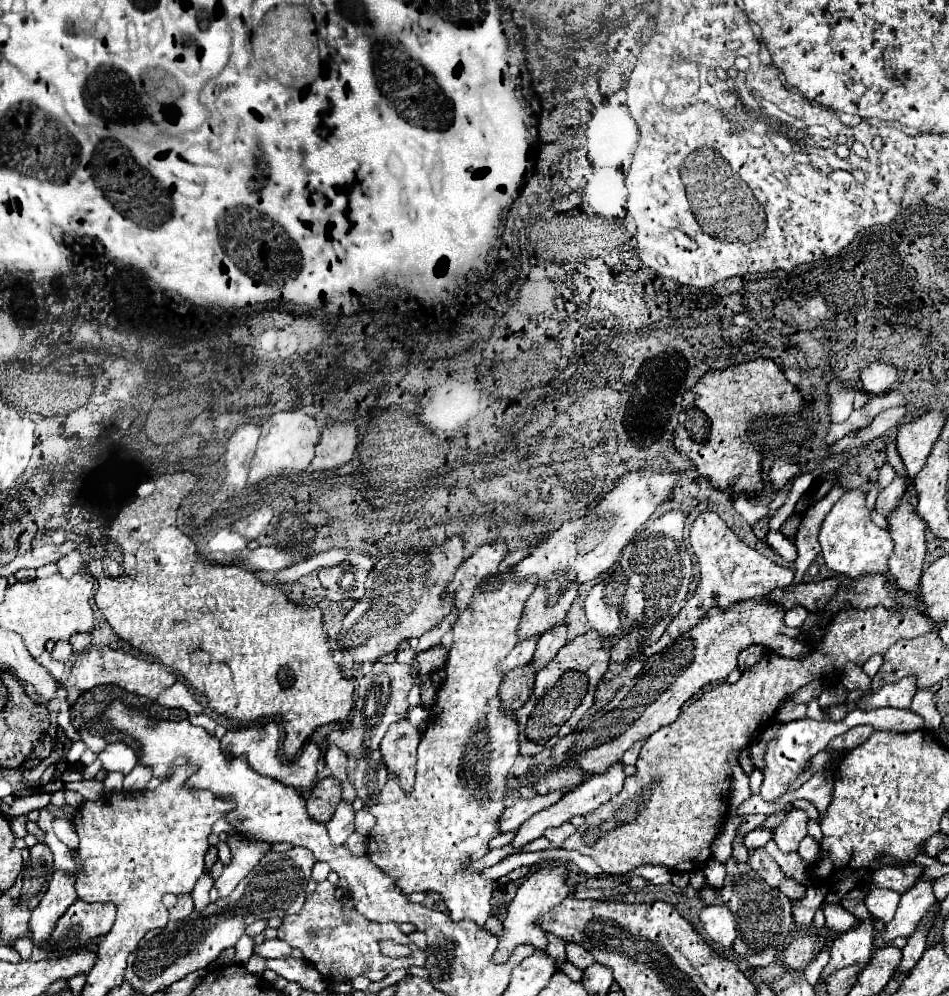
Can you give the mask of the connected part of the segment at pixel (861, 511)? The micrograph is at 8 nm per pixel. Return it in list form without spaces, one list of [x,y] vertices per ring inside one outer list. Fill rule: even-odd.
[[[849,490],[837,500],[821,526],[819,542],[825,564],[837,574],[859,578],[865,574],[885,574],[889,570],[887,560],[891,556],[891,536],[887,536],[887,530],[873,524],[865,506],[865,492],[861,490]]]

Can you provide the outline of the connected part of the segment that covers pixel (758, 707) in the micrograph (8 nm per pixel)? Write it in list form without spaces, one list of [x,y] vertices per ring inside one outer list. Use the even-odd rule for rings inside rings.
[[[845,608],[837,612],[835,618],[827,624],[827,632],[823,634],[823,638],[807,642],[807,656],[795,660],[769,652],[753,668],[745,670],[739,682],[721,682],[709,686],[709,690],[701,698],[681,710],[679,718],[673,724],[661,728],[645,740],[635,762],[635,774],[627,776],[619,794],[615,794],[607,804],[601,804],[599,808],[595,808],[595,812],[589,812],[585,816],[585,826],[577,828],[577,832],[569,836],[569,840],[563,844],[563,850],[577,850],[579,854],[593,858],[601,866],[601,870],[609,874],[625,874],[645,864],[659,864],[677,872],[691,872],[695,868],[701,868],[711,856],[709,846],[719,828],[725,824],[725,814],[729,808],[729,788],[733,778],[733,770],[727,760],[729,754],[739,760],[739,754],[753,740],[759,738],[767,724],[773,722],[783,700],[787,700],[787,696],[795,694],[799,688],[807,686],[813,680],[823,680],[827,676],[831,678],[833,674],[835,678],[841,678],[847,662],[863,666],[871,656],[885,654],[899,640],[909,640],[931,632],[933,624],[932,619],[921,616],[913,608]]]

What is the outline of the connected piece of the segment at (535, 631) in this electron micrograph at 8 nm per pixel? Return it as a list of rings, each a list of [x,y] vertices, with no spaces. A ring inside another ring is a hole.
[[[543,584],[539,588],[535,588],[535,592],[529,596],[521,622],[519,622],[519,632],[517,632],[517,640],[523,642],[527,638],[539,638],[543,632],[549,632],[555,624],[559,624],[559,620],[565,620],[565,614],[577,594],[577,584],[573,584],[567,592],[561,594],[559,602],[553,606],[545,604],[545,588]]]

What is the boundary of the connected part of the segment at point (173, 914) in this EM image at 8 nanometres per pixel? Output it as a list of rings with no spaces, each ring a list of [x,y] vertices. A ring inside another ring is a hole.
[[[183,894],[183,896],[181,896],[181,900],[179,900],[179,904],[177,904],[175,908],[171,908],[171,910],[169,910],[169,918],[171,918],[171,920],[187,918],[191,912],[193,912],[193,900],[191,900],[191,896],[189,896],[189,894]]]

